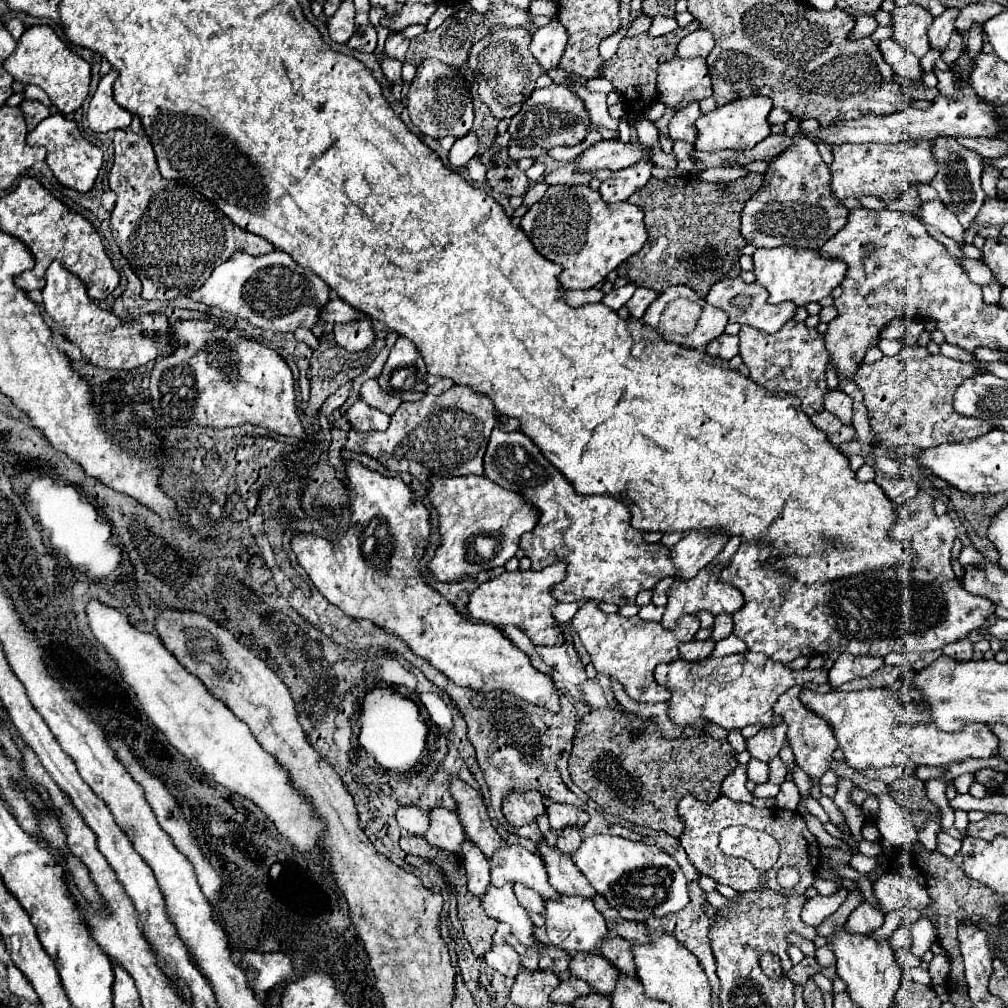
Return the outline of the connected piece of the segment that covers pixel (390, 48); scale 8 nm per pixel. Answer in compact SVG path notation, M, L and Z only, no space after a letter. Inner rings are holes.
M398 32L396 34L390 34L388 40L386 40L386 48L384 48L384 54L392 60L398 60L398 62L404 62L406 60L406 52L408 52L408 40L404 40Z

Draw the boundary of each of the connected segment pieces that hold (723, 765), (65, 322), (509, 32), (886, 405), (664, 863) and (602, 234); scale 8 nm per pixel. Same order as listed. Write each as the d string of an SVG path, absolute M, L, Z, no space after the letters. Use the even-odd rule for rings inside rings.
M612 708L592 710L578 722L568 772L574 784L604 812L620 816L636 826L680 836L682 820L676 816L678 800L684 794L694 794L700 800L706 796L716 800L722 780L738 765L736 752L726 740L704 736L706 738L666 740L648 720L636 714ZM718 752L722 752L720 760L712 756Z
M56 260L46 270L46 286L42 290L42 296L44 296L46 314L64 330L66 340L78 346L82 356L94 366L112 368L112 370L134 370L158 356L170 354L174 346L178 346L178 342L170 342L170 340L162 342L166 346L160 346L160 340L156 340L154 336L144 336L140 326L120 320L110 310L102 310L86 294L86 286Z
M494 26L488 36L478 40L466 60L466 70L472 74L476 82L476 92L480 100L490 108L492 116L498 120L508 120L516 116L522 104L534 92L534 84L544 70L538 66L536 58L528 50L530 34L526 28L508 28L508 26Z
M904 346L898 356L892 356L892 358L884 356L880 362L862 364L856 384L864 394L864 404L866 404L868 418L870 418L870 430L876 438L874 446L894 448L894 446L914 444L918 448L930 448L930 446L938 446L944 442L962 442L962 440L976 438L978 434L986 434L986 432L980 432L980 428L984 428L984 426L988 426L988 430L992 430L992 426L988 422L982 422L980 418L962 416L952 408L954 390L964 382L966 376L976 374L976 372L982 372L982 368L978 368L976 364L958 362L958 360L946 358L942 354L932 356L926 348L920 348L920 346Z
M590 836L572 854L574 864L590 886L604 896L622 918L646 922L648 918L662 918L666 914L680 912L688 902L688 882L678 862L656 846L632 842L620 836Z
M550 186L540 202L528 208L528 212L522 216L520 222L522 230L530 238L532 246L550 262L556 262L562 266L562 274L558 276L562 288L574 288L574 290L586 290L600 284L608 272L616 270L620 262L636 254L648 234L644 228L644 212L628 202L618 204L606 204L602 202L600 194L592 190L590 186Z

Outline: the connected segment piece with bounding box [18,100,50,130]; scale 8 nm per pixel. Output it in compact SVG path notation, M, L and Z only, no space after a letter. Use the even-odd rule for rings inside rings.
M24 100L20 106L18 106L24 116L26 116L26 124L28 124L28 130L34 130L50 112L48 112L48 106L36 102L36 100Z

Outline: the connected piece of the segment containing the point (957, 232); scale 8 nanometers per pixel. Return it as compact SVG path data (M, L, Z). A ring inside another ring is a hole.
M940 200L922 202L920 204L920 212L922 212L922 220L926 224L930 224L938 232L942 232L942 234L946 234L946 236L962 242L962 236L964 236L962 224L958 222L958 218Z

